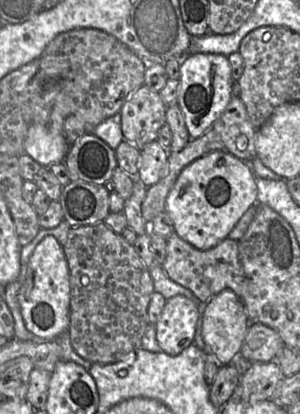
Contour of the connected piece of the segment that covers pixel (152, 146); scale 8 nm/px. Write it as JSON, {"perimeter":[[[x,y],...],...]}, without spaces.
{"perimeter":[[[155,140],[147,143],[140,152],[137,176],[149,187],[157,183],[166,173],[170,150],[164,149],[159,141]]]}

